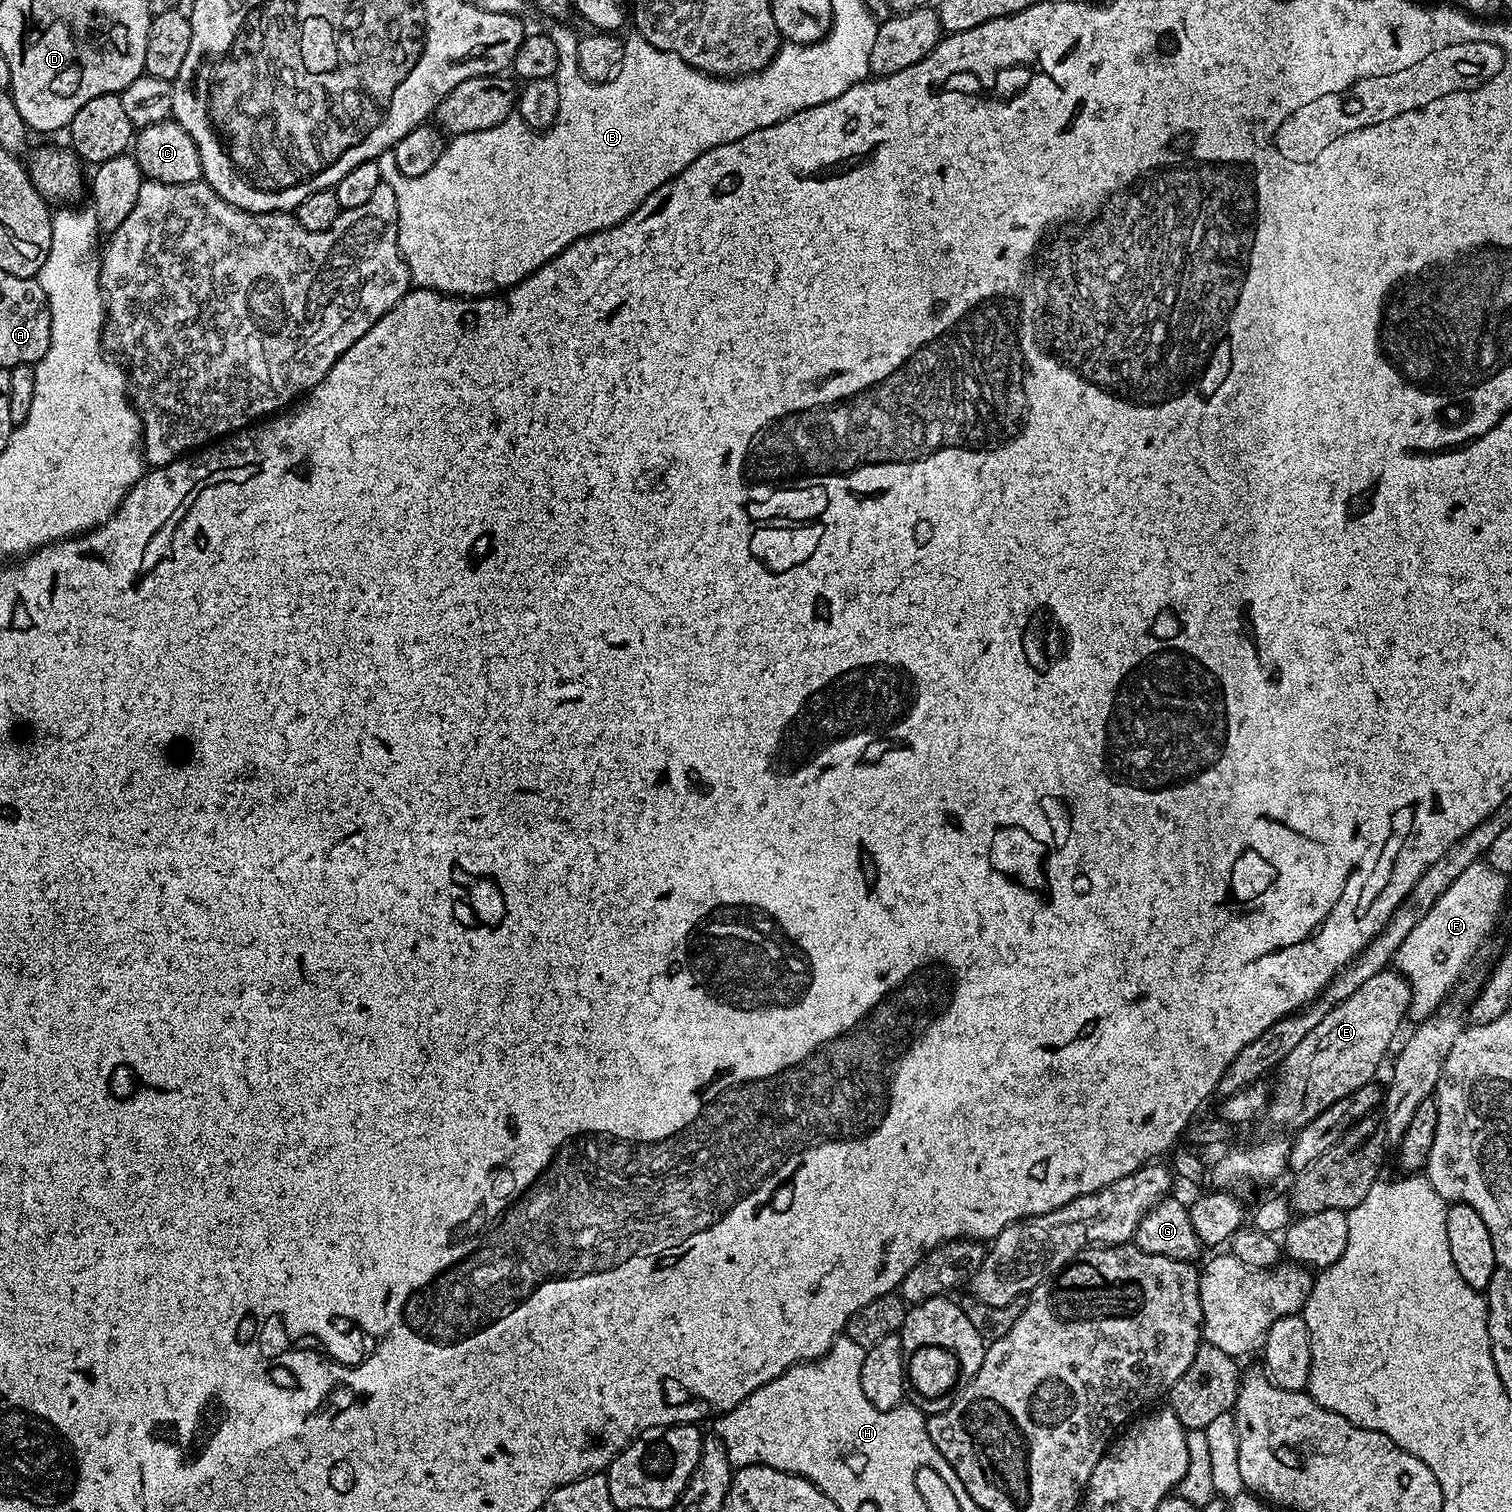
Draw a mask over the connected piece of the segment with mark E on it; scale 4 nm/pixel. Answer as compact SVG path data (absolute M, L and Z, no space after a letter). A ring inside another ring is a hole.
M1389 970L1389 972L1376 972L1373 976L1366 977L1365 980L1341 1002L1341 1004L1337 1004L1337 1002L1333 1003L1329 1012L1322 1018L1322 1022L1319 1022L1314 1030L1306 1034L1306 1038L1302 1039L1302 1042L1300 1042L1298 1046L1295 1046L1294 1050L1286 1054L1284 1060L1279 1065L1278 1073L1280 1072L1280 1081L1278 1081L1277 1084L1275 1082L1274 1087L1271 1089L1271 1100L1268 1103L1266 1119L1268 1118L1269 1122L1276 1128L1292 1128L1291 1130L1299 1130L1304 1124L1310 1123L1320 1112L1326 1110L1330 1106L1334 1106L1334 1102L1338 1102L1342 1098L1353 1095L1362 1086L1373 1083L1374 1077L1372 1077L1372 1075L1379 1070L1380 1063L1383 1062L1384 1055L1387 1054L1388 1047L1391 1046L1392 1039L1395 1038L1396 1031L1400 1028L1400 1023L1405 1023L1411 1001L1412 987L1408 984L1408 979L1395 970Z

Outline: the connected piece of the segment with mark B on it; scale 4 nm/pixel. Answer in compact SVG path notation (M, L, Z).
M632 30L628 36L625 35L623 41L623 66L614 79L600 84L577 80L578 82L569 84L568 93L562 98L563 102L572 108L572 118L565 119L565 128L578 132L580 142L588 146L588 168L500 168L500 164L492 164L492 152L488 152L490 136L484 136L484 152L472 152L472 164L468 164L468 160L464 160L464 144L468 144L468 140L462 140L456 134L451 137L451 141L447 141L444 153L434 166L430 167L430 170L421 176L403 181L405 184L401 186L400 193L396 196L397 218L395 217L394 220L396 243L400 245L400 253L408 263L415 287L433 288L435 292L451 294L457 298L479 298L489 294L503 293L516 284L520 284L527 276L535 274L542 265L549 264L558 253L569 248L575 240L591 236L593 232L601 232L604 228L611 228L613 224L619 224L624 217L635 214L639 208L644 207L646 198L654 194L654 190L658 190L658 186L662 186L684 169L684 160L688 160L688 156L684 156L684 148L676 148L676 152L672 152L672 168L668 168L668 172L664 172L664 162L660 162L660 158L668 156L668 148L664 148L664 136L690 136L692 124L696 124L686 112L674 112L672 104L696 102L696 73L699 68L688 72L692 65L669 49L653 46L638 30Z

